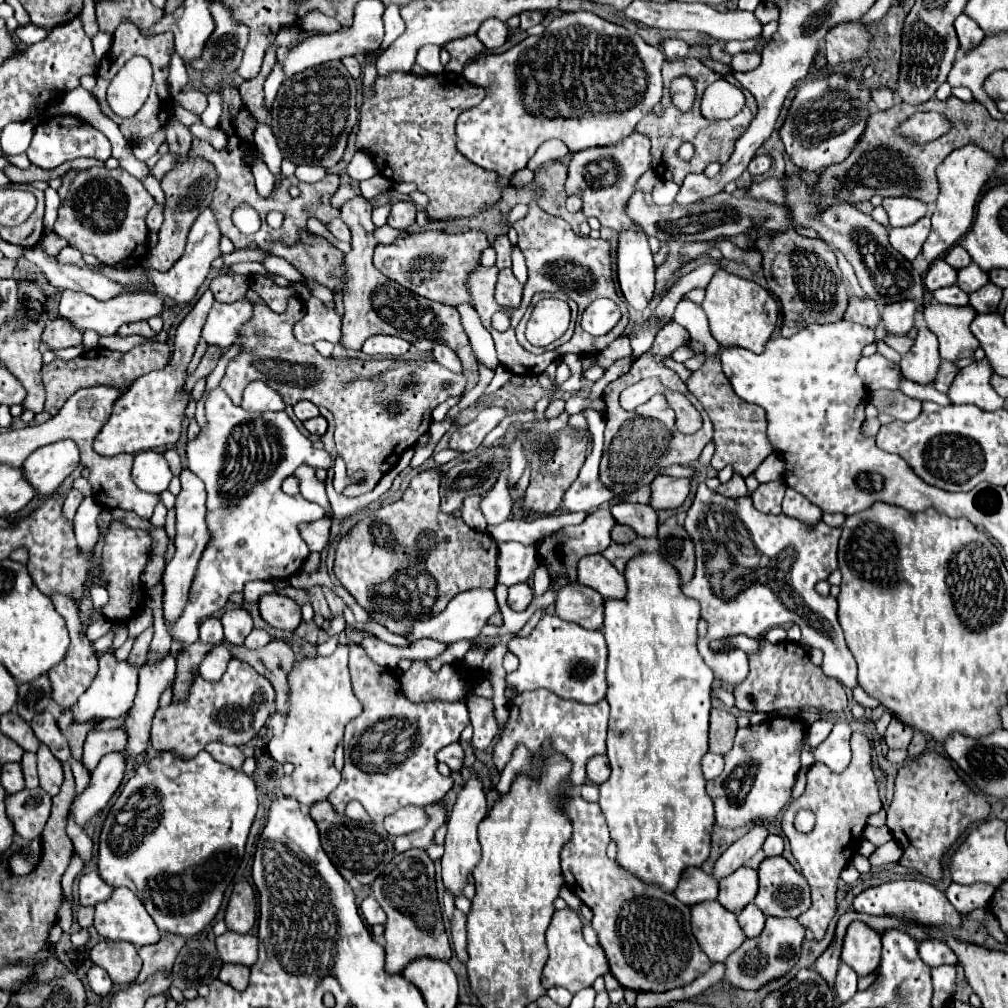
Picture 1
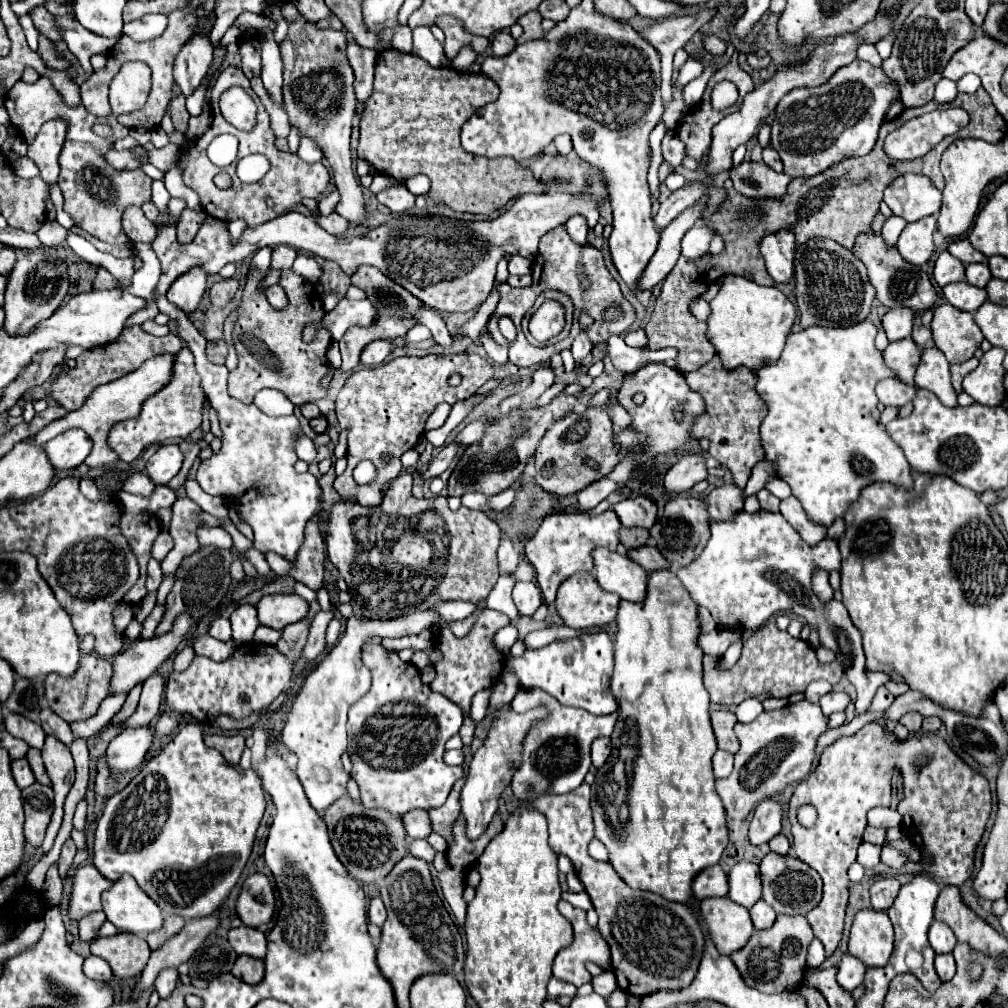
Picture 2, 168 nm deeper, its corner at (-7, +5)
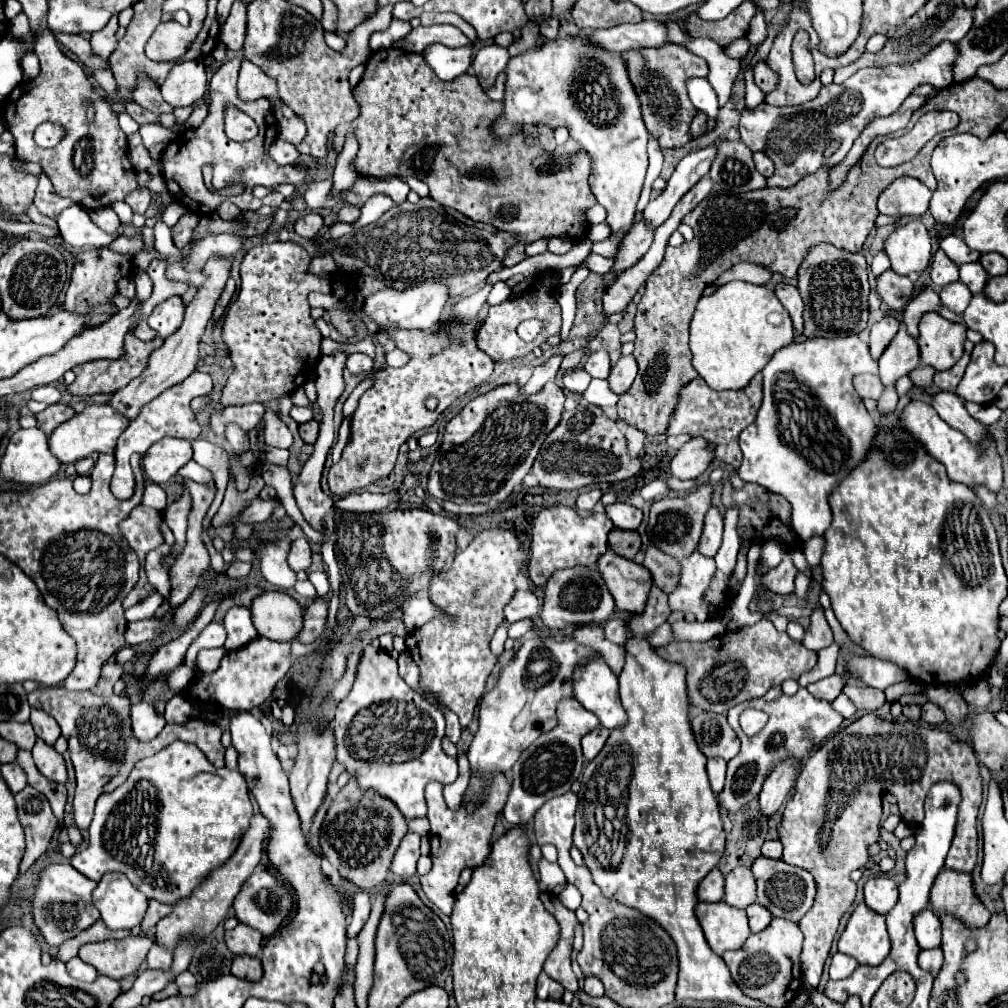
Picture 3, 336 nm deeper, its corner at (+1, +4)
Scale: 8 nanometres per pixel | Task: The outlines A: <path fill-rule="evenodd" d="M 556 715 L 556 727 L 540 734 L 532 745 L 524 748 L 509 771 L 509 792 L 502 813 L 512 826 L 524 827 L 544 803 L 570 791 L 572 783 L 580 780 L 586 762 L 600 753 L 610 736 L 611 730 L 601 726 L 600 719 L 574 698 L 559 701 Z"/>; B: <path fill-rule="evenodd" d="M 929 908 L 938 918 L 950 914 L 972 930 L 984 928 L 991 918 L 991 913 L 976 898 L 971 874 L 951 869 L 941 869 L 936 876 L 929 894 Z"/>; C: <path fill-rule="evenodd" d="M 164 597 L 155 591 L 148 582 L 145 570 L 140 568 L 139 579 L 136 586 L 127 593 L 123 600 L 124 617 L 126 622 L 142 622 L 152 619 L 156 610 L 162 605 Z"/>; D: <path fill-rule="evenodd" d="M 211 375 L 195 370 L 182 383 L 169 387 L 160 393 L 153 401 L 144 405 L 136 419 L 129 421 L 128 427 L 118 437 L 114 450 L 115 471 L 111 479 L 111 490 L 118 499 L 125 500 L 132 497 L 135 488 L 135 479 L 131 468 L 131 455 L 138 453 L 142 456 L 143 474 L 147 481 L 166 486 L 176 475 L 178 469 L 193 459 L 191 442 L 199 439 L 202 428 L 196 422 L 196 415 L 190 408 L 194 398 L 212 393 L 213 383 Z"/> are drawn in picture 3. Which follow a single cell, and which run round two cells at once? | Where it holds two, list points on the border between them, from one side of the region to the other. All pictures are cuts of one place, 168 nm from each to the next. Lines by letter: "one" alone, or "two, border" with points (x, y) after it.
A: two, border (601, 727), (594, 728), (580, 740), (582, 755), (586, 761)
B: one
C: two, border (154, 589), (145, 597), (125, 608)
D: two, border (191, 441), (176, 437), (160, 438), (143, 456)

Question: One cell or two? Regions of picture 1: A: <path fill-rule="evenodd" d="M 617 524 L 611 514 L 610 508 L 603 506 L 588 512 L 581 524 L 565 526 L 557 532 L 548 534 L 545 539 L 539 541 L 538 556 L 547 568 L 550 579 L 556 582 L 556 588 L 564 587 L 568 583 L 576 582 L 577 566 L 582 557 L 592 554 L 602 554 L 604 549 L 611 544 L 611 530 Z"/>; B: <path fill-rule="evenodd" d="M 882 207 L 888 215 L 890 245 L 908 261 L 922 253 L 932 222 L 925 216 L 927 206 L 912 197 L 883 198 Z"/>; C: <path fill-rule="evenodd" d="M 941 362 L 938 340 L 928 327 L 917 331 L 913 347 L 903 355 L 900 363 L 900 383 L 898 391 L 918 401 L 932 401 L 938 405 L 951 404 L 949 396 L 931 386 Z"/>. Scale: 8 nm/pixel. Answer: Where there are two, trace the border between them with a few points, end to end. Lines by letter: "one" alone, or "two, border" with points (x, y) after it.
A: one
B: two, border (925, 216), (921, 216), (906, 226), (891, 227), (889, 229)
C: two, border (901, 374), (916, 382), (929, 384)

